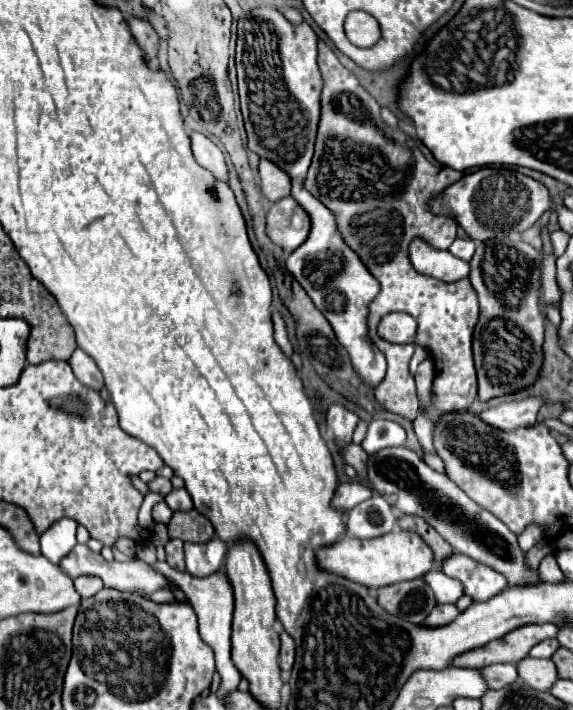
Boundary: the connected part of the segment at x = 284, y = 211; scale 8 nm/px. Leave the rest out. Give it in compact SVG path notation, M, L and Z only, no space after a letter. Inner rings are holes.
M290 196L278 200L268 210L266 234L282 250L292 252L294 248L298 248L308 238L308 230L310 230L308 214Z

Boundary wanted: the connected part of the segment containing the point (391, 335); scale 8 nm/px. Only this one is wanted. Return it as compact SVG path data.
M390 313L384 316L377 328L378 334L391 343L414 342L416 330L416 321L405 313Z

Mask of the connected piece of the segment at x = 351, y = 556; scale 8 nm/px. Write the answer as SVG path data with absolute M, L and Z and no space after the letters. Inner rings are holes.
M390 532L386 536L378 536L372 540L356 540L350 536L342 536L338 542L316 550L318 568L344 576L356 584L366 588L390 586L394 582L422 578L432 564L432 550L420 540L420 536L410 532Z

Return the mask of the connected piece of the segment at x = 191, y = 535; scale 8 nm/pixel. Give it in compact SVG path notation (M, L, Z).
M196 508L188 512L174 512L172 520L168 522L168 532L170 538L180 538L184 542L208 542L216 534L212 522L206 516L202 516Z

